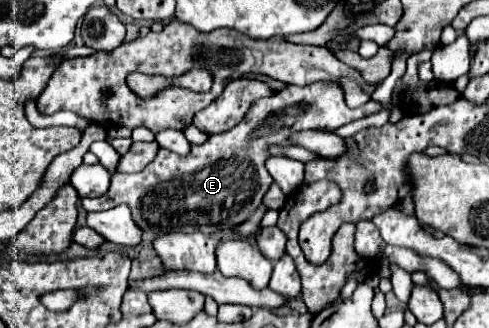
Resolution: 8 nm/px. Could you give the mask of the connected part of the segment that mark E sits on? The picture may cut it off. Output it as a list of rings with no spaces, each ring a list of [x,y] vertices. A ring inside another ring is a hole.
[[[315,82],[311,86],[293,86],[289,84],[281,92],[277,92],[271,98],[261,98],[261,102],[255,102],[243,122],[239,122],[235,128],[223,132],[223,134],[211,134],[207,142],[203,144],[191,144],[189,154],[179,156],[175,152],[169,152],[165,148],[159,148],[157,158],[141,172],[137,174],[113,174],[111,176],[111,186],[107,194],[99,198],[83,198],[81,204],[87,212],[95,210],[109,210],[115,208],[117,204],[127,204],[133,212],[133,220],[143,232],[153,232],[153,234],[169,234],[169,232],[201,232],[201,234],[217,234],[227,228],[235,228],[243,224],[261,204],[263,196],[267,194],[269,186],[273,184],[271,174],[265,170],[265,160],[269,158],[267,148],[271,144],[277,146],[295,146],[289,138],[293,132],[301,130],[321,130],[321,132],[333,132],[357,118],[369,116],[377,112],[381,106],[373,100],[369,100],[361,108],[349,108],[345,104],[345,96],[341,86],[335,86],[335,82]]]

